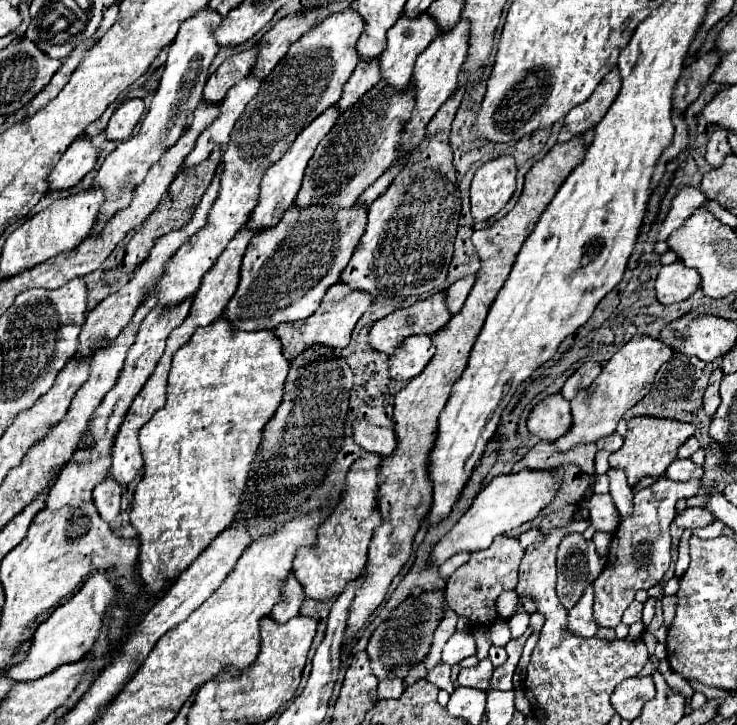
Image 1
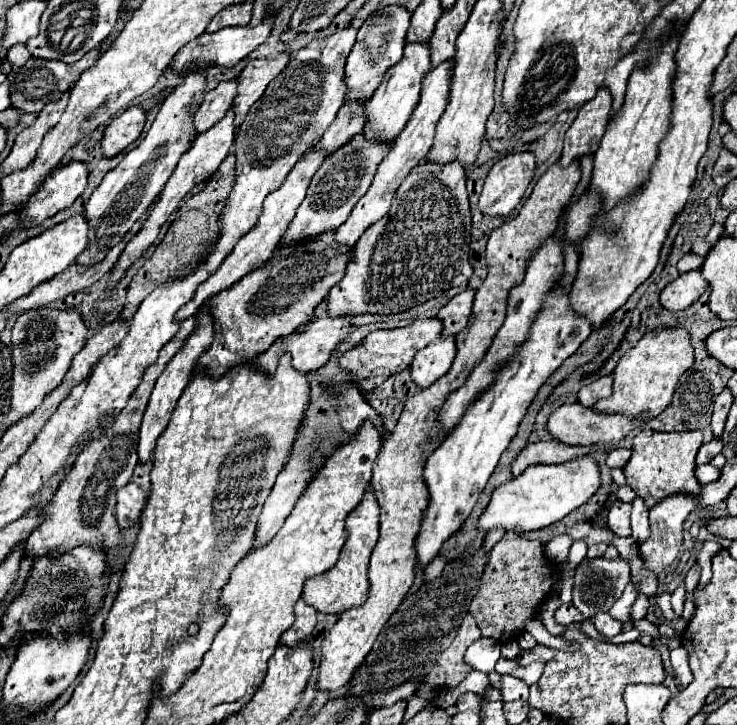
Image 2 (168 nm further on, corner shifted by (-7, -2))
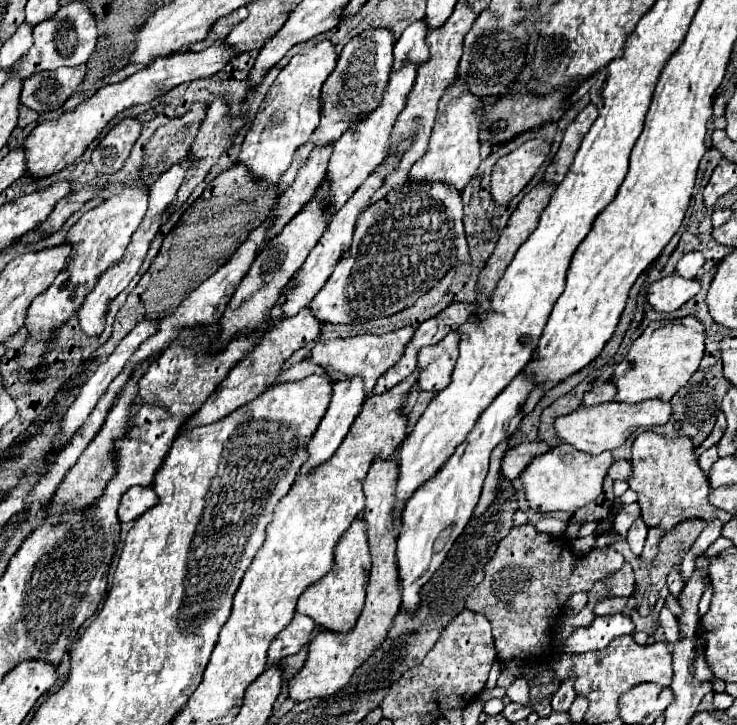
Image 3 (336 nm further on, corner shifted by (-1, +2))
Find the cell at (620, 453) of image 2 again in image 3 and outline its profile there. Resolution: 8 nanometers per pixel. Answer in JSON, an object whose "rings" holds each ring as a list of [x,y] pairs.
{"rings":[[[618,460],[618,462],[614,462],[612,468],[608,470],[608,476],[610,476],[612,480],[628,480],[628,478],[632,476],[632,466],[630,466],[628,462],[624,462],[624,460]]]}

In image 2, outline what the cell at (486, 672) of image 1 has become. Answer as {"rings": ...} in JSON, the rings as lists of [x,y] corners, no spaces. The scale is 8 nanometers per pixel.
{"rings":[[[504,674],[504,676],[500,676],[500,694],[502,694],[504,702],[526,700],[528,698],[528,686],[522,680]]]}

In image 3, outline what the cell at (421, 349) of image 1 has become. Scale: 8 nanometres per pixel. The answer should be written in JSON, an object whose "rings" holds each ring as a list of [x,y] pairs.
{"rings":[[[450,332],[438,344],[420,350],[420,358],[418,358],[420,390],[440,392],[450,384],[450,376],[458,360],[458,342],[460,342],[460,334]]]}

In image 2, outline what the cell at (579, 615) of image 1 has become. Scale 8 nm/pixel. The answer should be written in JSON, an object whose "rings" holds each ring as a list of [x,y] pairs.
{"rings":[[[606,612],[594,614],[594,616],[590,618],[590,622],[594,624],[594,628],[596,628],[602,636],[608,636],[608,638],[612,638],[612,636],[616,636],[616,634],[622,632],[622,624],[620,624],[618,620],[614,620],[614,618],[612,618],[610,614],[606,614]]]}

